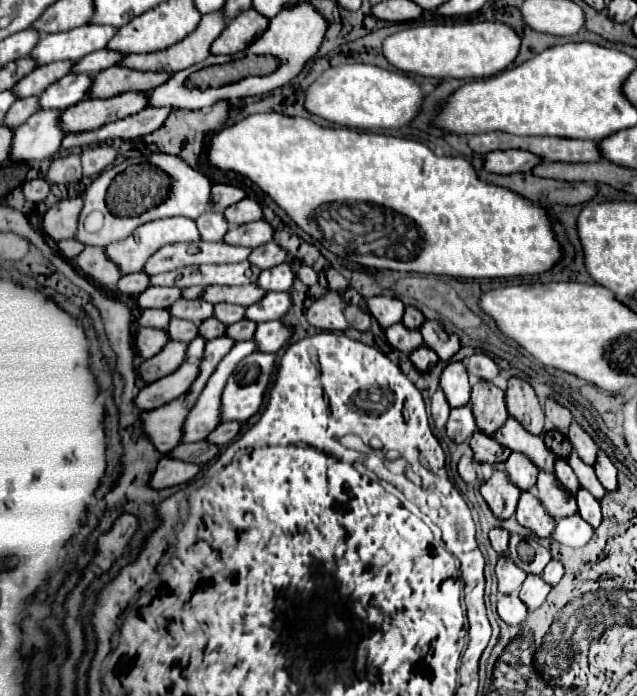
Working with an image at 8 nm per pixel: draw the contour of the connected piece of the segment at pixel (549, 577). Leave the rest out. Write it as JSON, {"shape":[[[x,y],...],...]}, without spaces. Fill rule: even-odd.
{"shape":[[[550,560],[548,566],[546,566],[544,572],[542,572],[542,578],[544,578],[548,584],[556,586],[556,584],[560,582],[562,574],[564,574],[564,566],[562,566],[562,562],[560,562],[560,560]]]}

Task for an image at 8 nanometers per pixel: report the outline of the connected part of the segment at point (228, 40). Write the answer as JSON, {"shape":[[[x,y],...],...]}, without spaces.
{"shape":[[[246,10],[244,14],[238,14],[232,18],[226,26],[226,30],[212,42],[214,54],[234,54],[244,50],[252,40],[256,40],[266,28],[268,18],[262,14],[256,14],[256,10]]]}

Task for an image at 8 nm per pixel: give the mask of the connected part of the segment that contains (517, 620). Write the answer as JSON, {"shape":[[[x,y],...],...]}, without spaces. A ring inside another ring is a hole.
{"shape":[[[508,594],[498,600],[498,614],[510,626],[522,624],[526,620],[526,612],[528,608],[524,606],[524,602],[520,602],[518,594]]]}

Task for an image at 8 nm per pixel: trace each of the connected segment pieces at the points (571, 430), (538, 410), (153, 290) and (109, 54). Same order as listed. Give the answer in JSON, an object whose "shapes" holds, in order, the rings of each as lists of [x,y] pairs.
{"shapes":[[[[572,420],[572,426],[568,426],[566,436],[568,436],[572,448],[578,452],[578,456],[580,456],[586,464],[592,466],[592,464],[594,464],[594,458],[596,458],[596,450],[598,450],[598,446],[596,446],[596,442],[592,440],[592,436],[590,436],[576,420]]],[[[516,376],[508,380],[506,388],[506,406],[508,414],[512,414],[528,432],[542,434],[544,432],[544,410],[536,398],[534,388]]],[[[148,286],[140,298],[138,298],[138,306],[144,308],[170,308],[172,302],[176,302],[176,298],[182,296],[182,290],[176,286]]],[[[98,50],[92,52],[88,56],[84,56],[82,60],[78,60],[72,68],[72,72],[88,72],[88,74],[98,74],[100,70],[106,70],[114,64],[120,64],[120,58],[124,58],[124,54],[114,54],[114,50]]]]}

